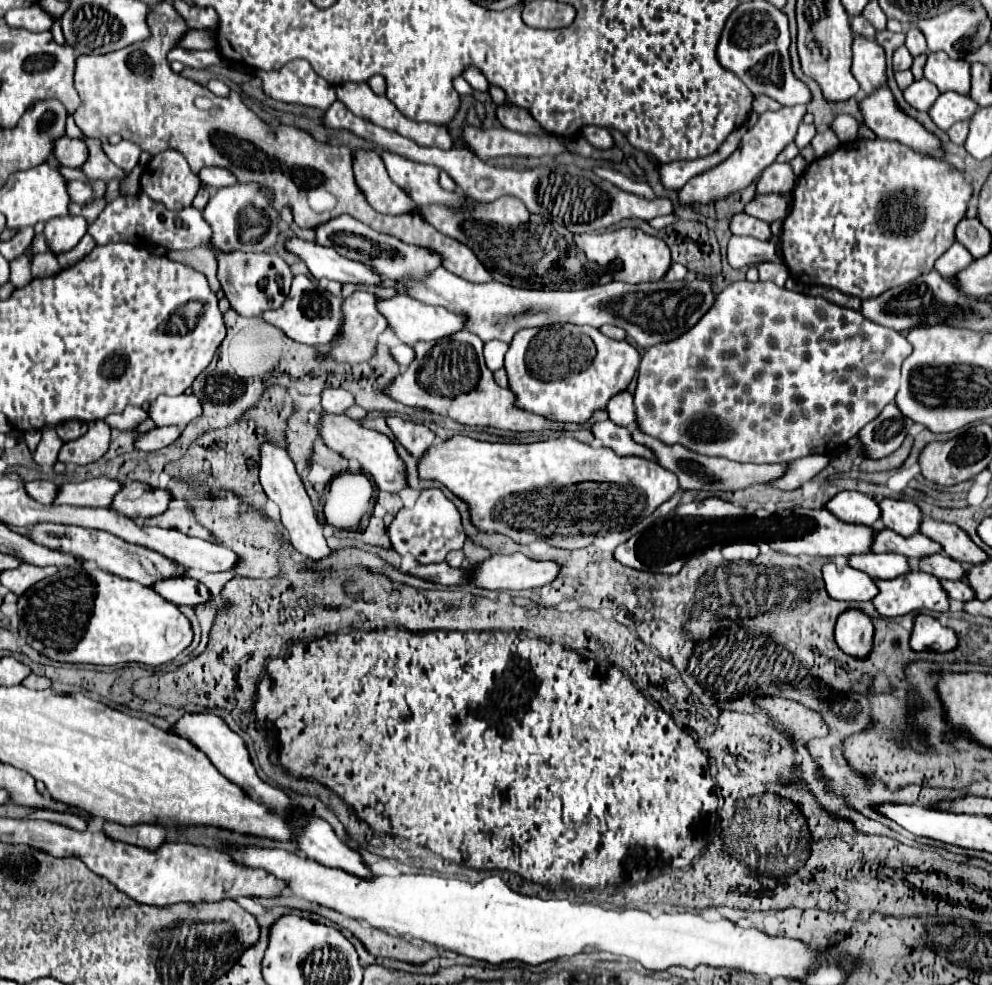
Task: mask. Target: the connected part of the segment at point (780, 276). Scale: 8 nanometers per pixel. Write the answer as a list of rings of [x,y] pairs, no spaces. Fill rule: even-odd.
[[[762,262],[756,268],[760,272],[760,280],[770,280],[770,282],[774,282],[778,286],[784,286],[786,278],[790,276],[788,268],[784,264],[766,264],[766,262]]]

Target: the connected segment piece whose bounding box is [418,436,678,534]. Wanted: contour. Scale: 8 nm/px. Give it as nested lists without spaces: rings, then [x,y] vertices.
[[[454,436],[440,446],[432,446],[418,464],[420,478],[438,480],[450,492],[470,506],[472,522],[484,532],[508,534],[506,524],[494,520],[494,504],[506,496],[522,496],[522,492],[538,492],[538,488],[574,488],[574,484],[630,484],[646,492],[646,514],[652,514],[678,490],[678,478],[644,458],[616,456],[610,448],[592,448],[574,438],[550,438],[532,444],[480,442],[470,436]]]

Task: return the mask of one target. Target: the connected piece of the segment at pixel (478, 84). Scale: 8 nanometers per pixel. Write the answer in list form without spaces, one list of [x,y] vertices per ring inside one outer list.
[[[468,68],[468,70],[464,72],[464,78],[466,78],[466,82],[468,82],[474,90],[478,90],[478,92],[488,92],[488,80],[484,78],[484,74],[482,74],[480,70]]]

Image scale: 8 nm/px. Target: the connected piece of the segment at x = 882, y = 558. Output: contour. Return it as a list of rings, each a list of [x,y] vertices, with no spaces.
[[[858,554],[858,556],[850,556],[850,566],[866,572],[870,578],[882,578],[882,580],[890,580],[890,578],[898,578],[904,576],[906,572],[910,572],[910,562],[906,556],[900,554]]]

